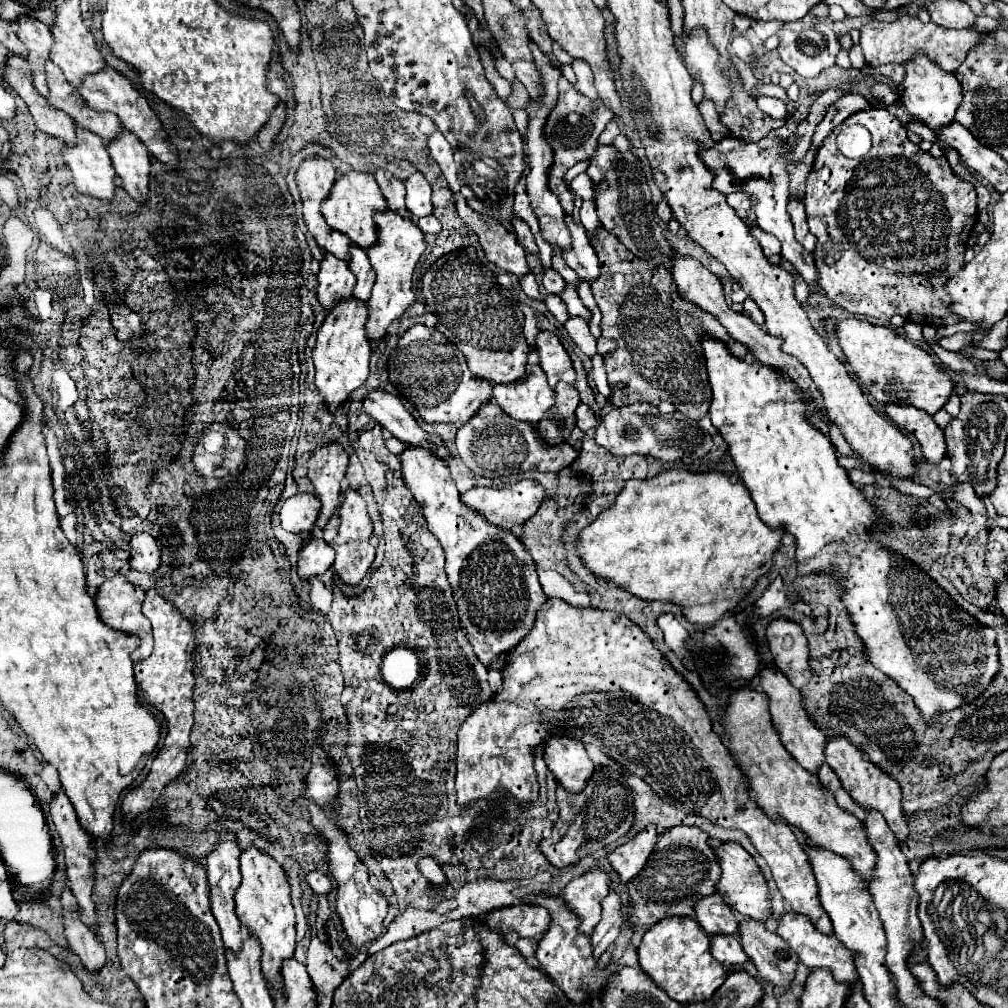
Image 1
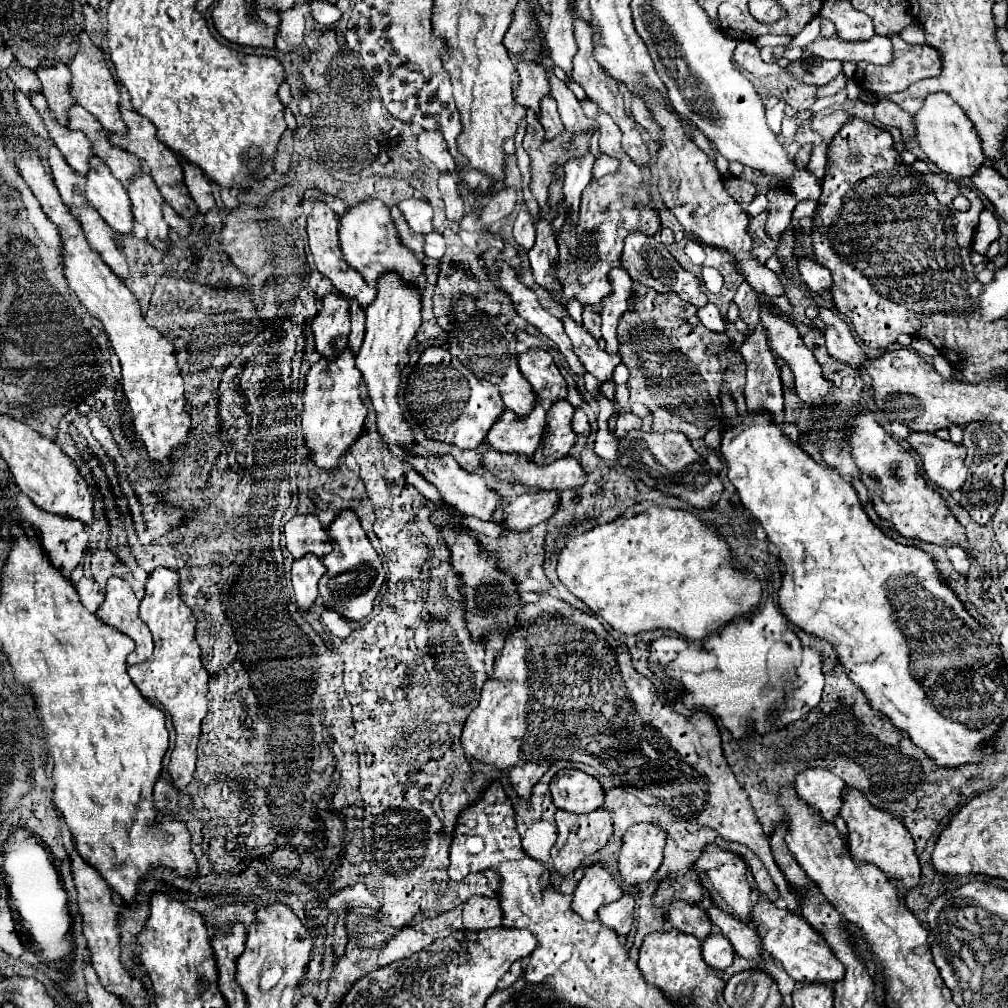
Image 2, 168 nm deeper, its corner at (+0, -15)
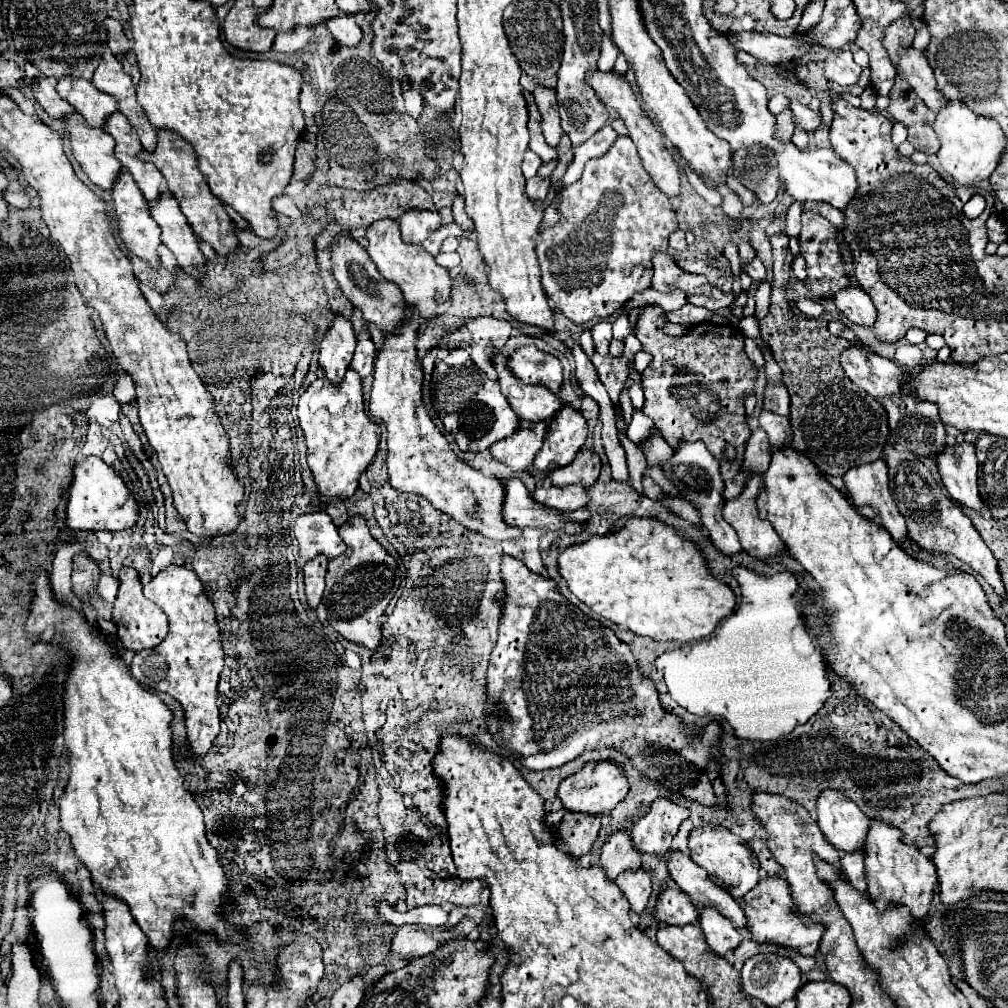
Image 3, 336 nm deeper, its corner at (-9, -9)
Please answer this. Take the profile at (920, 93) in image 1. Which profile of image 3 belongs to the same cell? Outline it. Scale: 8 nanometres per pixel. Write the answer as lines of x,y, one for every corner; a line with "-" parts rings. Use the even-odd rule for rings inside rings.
948,102
938,114
934,122
934,132
938,134
942,146
938,150
938,158
942,162
942,168
954,178
960,186
976,186
980,182
986,182
990,174
996,170
1002,150
1006,148
1006,136
1002,134
1002,128
992,118
982,118
974,114
968,106
962,102

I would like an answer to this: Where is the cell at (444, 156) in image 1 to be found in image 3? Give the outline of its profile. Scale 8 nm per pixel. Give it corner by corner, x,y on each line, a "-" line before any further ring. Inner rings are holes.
460,196
454,200
452,212
454,212
454,222
456,222
464,232
472,232
472,230
474,230
474,224
472,224
472,220
470,220
468,214
466,214
466,210
464,210
464,200
462,200

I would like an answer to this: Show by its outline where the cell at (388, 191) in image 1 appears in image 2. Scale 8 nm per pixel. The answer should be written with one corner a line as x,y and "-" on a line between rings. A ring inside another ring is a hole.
391,206
389,212
391,212
391,220
395,222
395,228
397,228
397,232
399,232
401,242
403,242
407,248
411,248
415,254
423,252
423,236
417,234
417,232
413,232
413,230
405,224
405,218
401,216
401,210
399,210
397,206

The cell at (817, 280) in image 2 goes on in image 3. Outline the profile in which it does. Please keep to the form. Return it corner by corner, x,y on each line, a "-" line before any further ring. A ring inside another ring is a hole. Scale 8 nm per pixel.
852,286
848,290
840,290
834,296
834,304
844,312
844,316
852,324
860,324
864,328
872,328
876,322
876,310
870,300
870,296
860,290
858,286

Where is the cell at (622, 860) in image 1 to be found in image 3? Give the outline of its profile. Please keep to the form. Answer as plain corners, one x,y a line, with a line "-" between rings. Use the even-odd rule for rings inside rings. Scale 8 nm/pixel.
668,798
652,802
650,810
632,826
632,842
640,852
664,856
670,850
672,838
680,824
690,816
690,810
674,804

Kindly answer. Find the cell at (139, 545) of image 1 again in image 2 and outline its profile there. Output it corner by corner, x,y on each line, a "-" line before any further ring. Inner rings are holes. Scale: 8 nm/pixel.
159,566
149,574
145,598
141,600
141,620
153,634
155,650
143,664
129,666
129,676
145,700
157,704
173,718
177,740
171,752
167,774
173,780
173,786
183,790
191,782
191,774
197,762
195,748
201,734
201,720
207,714
205,694
208,692
209,672
201,664
201,648
195,642
195,618
179,598
175,570

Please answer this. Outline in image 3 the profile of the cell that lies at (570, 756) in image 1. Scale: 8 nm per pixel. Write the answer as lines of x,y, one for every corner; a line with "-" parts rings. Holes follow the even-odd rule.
588,762
582,770
568,776
560,782
558,796
566,810
570,812
586,812
586,814
608,814
620,800
624,800
628,794
628,780
616,764
604,762

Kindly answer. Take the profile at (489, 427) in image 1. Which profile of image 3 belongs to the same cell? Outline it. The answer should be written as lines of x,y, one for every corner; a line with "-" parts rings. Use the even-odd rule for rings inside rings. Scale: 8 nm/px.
580,450
570,466
558,468
550,472
550,480
554,486
570,486
570,484
582,484
584,488
590,488
600,474
602,462
600,456
592,450

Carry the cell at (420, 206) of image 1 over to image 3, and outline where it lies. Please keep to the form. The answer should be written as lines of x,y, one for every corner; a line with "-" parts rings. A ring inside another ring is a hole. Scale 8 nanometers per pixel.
408,210
398,224
404,242
422,244
436,228
440,228
440,214
428,210

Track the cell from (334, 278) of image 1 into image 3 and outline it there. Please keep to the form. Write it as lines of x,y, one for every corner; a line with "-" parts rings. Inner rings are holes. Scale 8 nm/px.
336,316
332,328
326,332
320,344
320,356
318,356
318,362
326,378
334,386
342,382
346,370
350,368
354,348
356,348
356,334
352,330
352,324
344,316

